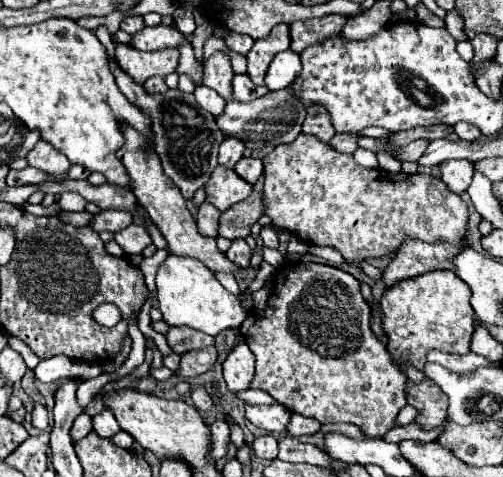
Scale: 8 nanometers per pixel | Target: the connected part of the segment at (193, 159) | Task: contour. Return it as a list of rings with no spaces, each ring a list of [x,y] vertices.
[[[115,59],[111,61],[111,71],[115,75],[121,93],[151,119],[151,131],[155,135],[155,151],[161,157],[165,175],[181,189],[185,199],[193,199],[195,191],[205,185],[205,181],[217,167],[217,151],[223,137],[221,131],[217,129],[215,117],[209,111],[201,109],[193,95],[183,93],[179,89],[169,89],[163,95],[145,93],[141,85],[125,77],[125,73],[117,67]]]

